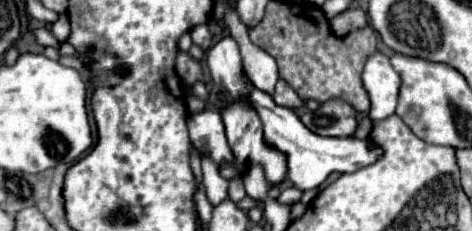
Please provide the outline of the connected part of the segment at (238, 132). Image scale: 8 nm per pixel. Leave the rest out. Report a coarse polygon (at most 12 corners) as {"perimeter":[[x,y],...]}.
{"perimeter":[[245,99],[225,105],[225,135],[239,163],[263,165],[271,185],[285,157],[263,143],[263,125]]}

